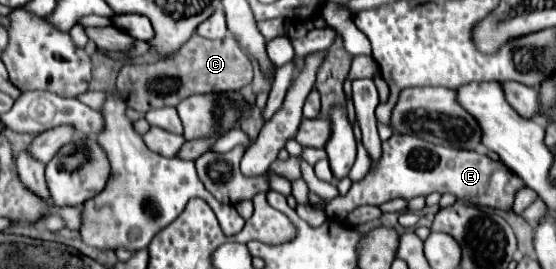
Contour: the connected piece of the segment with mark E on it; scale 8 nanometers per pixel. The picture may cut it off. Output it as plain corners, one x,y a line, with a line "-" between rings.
392,134
386,142
382,142
382,158
378,168
370,172
362,182
352,184
346,196
338,196
326,204
326,216
330,220
346,220
346,216
358,206
372,204
380,206
394,198
416,198
428,196
432,192
438,194
454,194
458,200
466,200
476,206
488,206
498,210
512,210
514,196
520,188
524,188
524,180
518,178
512,170
508,170
502,162
494,162
486,154
478,154
474,150
454,150
446,146
438,146
426,142
416,136

